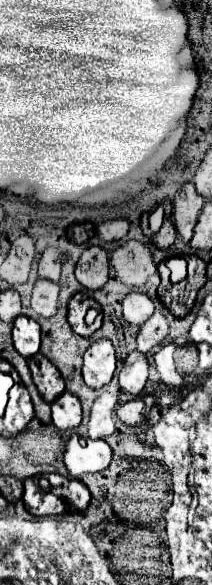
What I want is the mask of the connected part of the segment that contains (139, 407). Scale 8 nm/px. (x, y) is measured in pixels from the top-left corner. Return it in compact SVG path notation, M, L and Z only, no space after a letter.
M134 399L121 404L116 410L119 419L128 426L136 426L144 422L145 417L141 413L145 408L142 400Z

